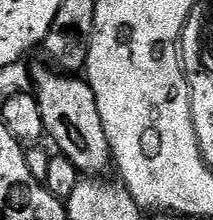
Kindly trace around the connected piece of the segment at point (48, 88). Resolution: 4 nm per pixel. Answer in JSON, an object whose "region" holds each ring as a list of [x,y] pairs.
{"region":[[[44,67],[37,73],[35,96],[39,111],[43,115],[45,137],[57,144],[56,152],[67,158],[81,175],[99,175],[111,165],[109,140],[99,115],[97,100],[88,80],[77,75],[66,75],[61,71]]]}

